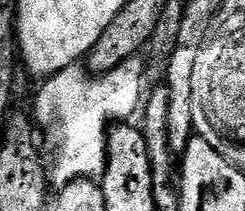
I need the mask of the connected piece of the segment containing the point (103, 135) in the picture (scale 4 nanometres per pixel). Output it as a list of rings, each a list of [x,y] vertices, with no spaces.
[[[139,58],[128,59],[116,69],[102,76],[88,76],[85,68],[78,63],[65,66],[62,71],[49,76],[46,83],[38,91],[34,99],[32,119],[39,128],[47,127],[54,131],[54,168],[50,167],[48,179],[55,188],[61,189],[73,183],[75,179],[97,180],[106,167],[107,132],[110,124],[122,123],[129,120],[129,115],[137,114],[143,93],[141,91],[141,77],[145,64]]]

